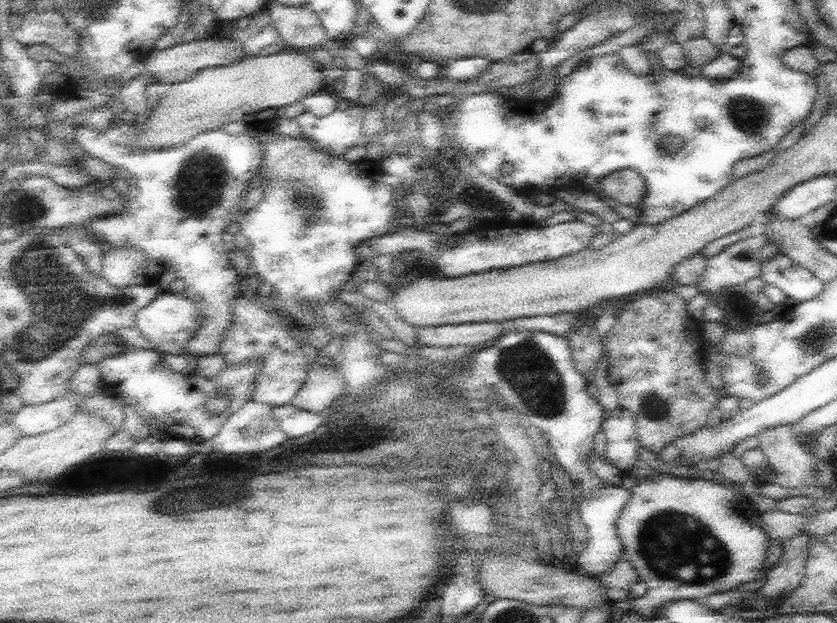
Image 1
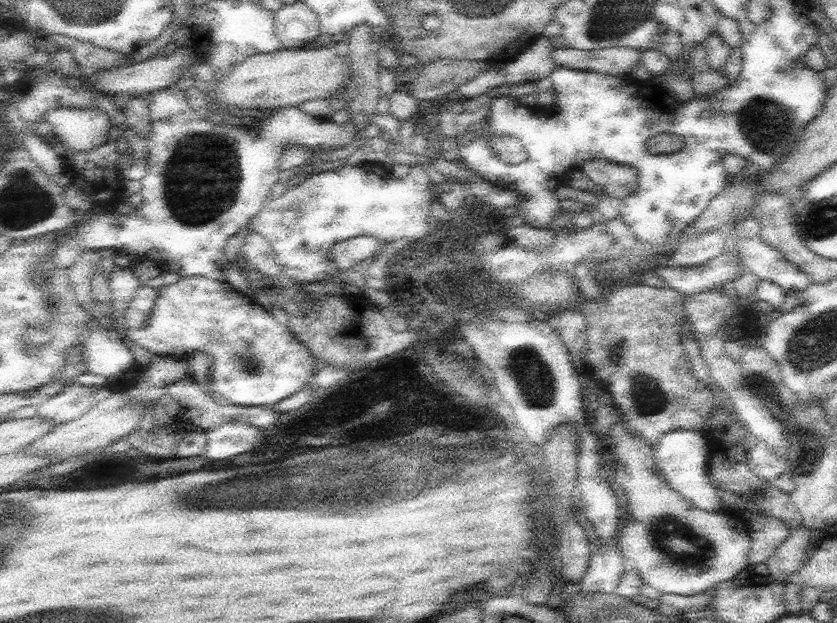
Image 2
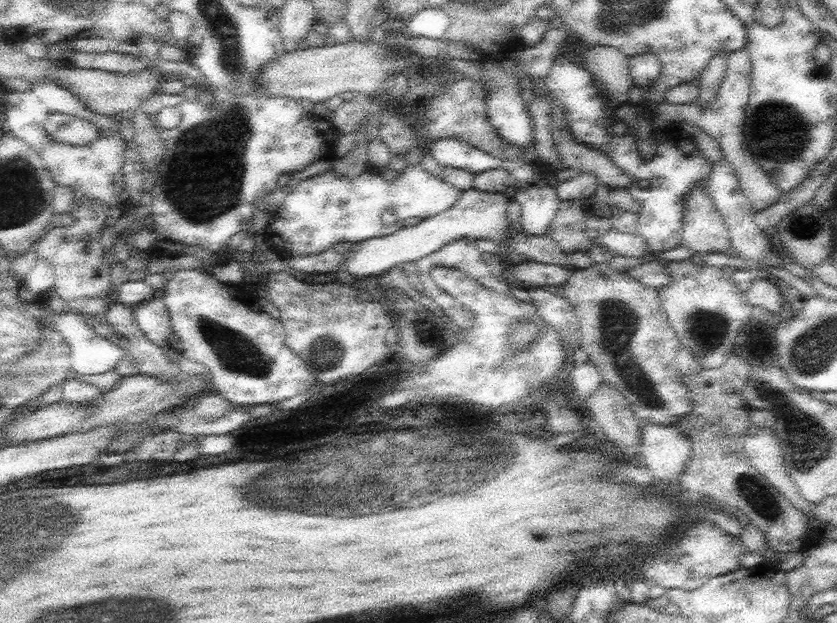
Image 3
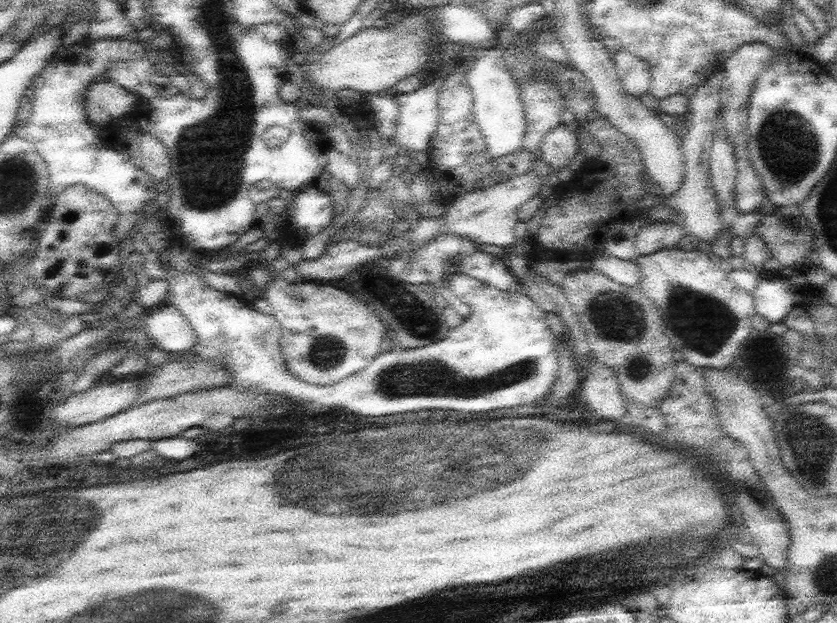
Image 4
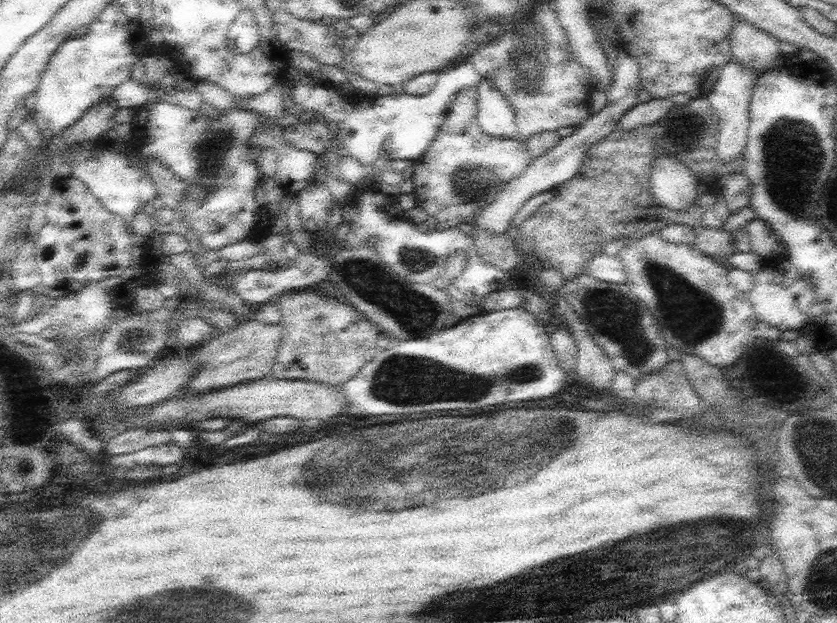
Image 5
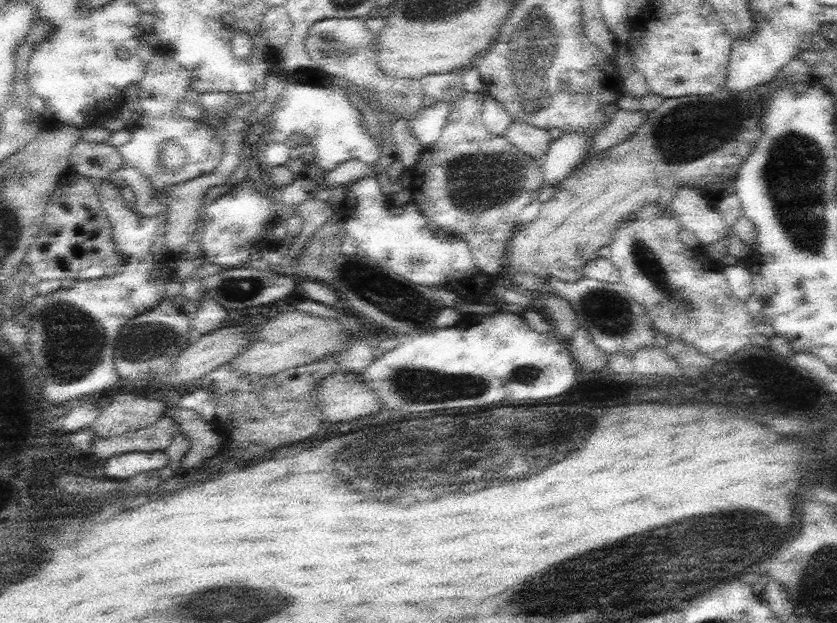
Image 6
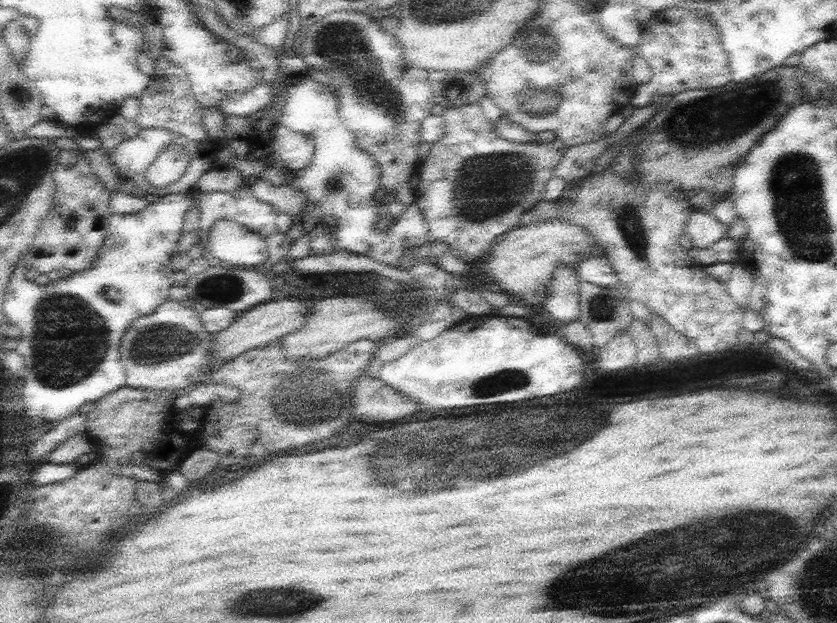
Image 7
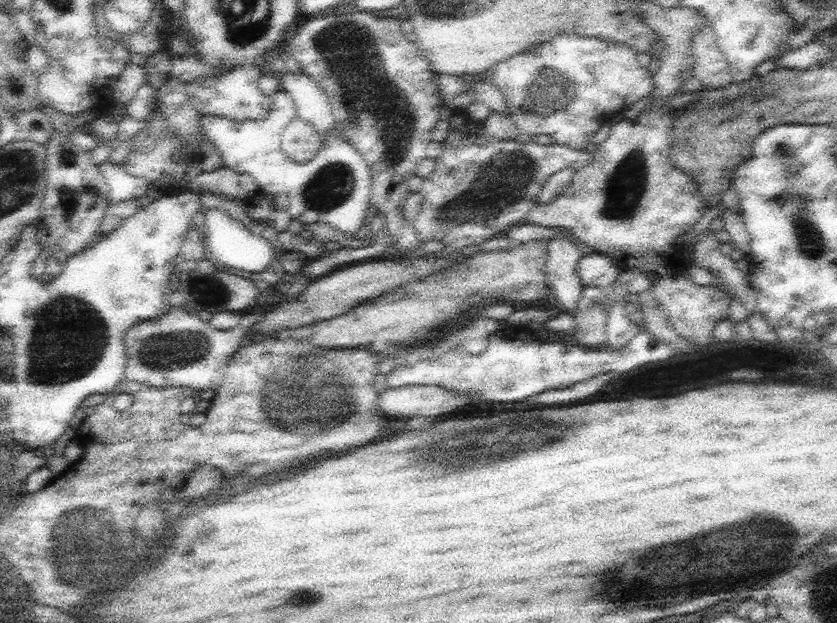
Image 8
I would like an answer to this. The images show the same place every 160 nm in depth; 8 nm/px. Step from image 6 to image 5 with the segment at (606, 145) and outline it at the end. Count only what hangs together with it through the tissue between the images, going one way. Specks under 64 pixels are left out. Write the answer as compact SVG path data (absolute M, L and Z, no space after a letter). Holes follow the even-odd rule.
M672 97L652 98L648 102L633 106L619 121L624 133L638 127L650 126L664 118L675 105Z

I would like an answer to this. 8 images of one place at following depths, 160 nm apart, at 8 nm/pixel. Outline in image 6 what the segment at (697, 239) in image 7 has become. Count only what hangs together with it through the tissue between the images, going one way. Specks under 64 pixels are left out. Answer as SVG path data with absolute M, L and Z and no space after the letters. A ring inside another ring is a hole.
M681 186L672 199L671 206L679 223L696 235L701 245L714 244L729 233L722 213L708 202L697 188Z

